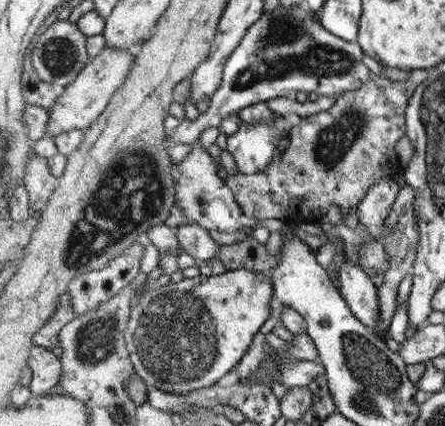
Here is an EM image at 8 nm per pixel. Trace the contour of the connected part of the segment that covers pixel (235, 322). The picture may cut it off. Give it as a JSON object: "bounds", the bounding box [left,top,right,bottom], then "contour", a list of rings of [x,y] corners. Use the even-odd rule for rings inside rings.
{"bounds":[126,268,274,394],"contour":[[[240,268],[225,271],[220,275],[201,275],[170,282],[168,286],[157,286],[147,292],[134,308],[133,318],[126,331],[136,373],[147,381],[152,389],[170,393],[188,394],[191,391],[221,383],[251,346],[253,336],[265,324],[271,314],[269,302],[273,302],[274,286],[265,272]]]}

